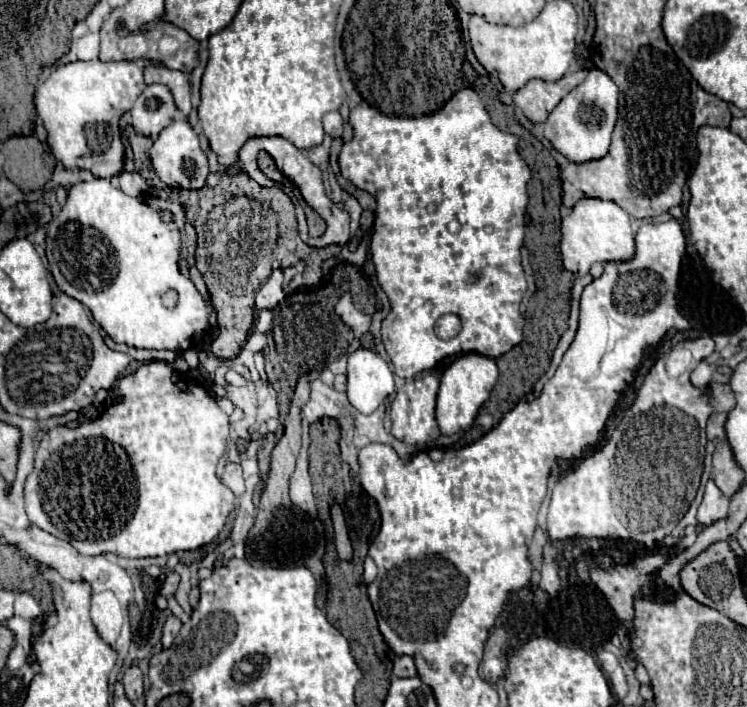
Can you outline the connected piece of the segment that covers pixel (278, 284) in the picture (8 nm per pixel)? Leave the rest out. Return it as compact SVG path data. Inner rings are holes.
M275 269L267 283L257 291L255 295L255 305L257 309L273 309L277 303L285 299L283 291L284 275L281 269Z

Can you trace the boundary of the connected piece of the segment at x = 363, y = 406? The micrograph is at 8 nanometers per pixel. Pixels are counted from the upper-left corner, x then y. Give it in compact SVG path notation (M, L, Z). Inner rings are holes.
M357 349L349 355L347 397L359 413L373 413L393 391L393 373L375 351Z

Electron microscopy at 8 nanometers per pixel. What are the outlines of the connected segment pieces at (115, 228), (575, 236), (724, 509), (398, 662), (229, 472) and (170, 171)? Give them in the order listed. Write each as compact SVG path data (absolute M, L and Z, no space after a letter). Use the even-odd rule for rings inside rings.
M93 179L77 183L69 189L67 203L61 213L53 217L49 223L47 235L47 261L49 269L55 277L57 287L75 297L83 305L87 305L95 317L95 321L107 331L107 335L115 343L125 343L137 349L171 349L171 351L187 351L195 347L209 325L211 301L201 295L193 281L181 275L179 271L179 251L181 239L179 229L185 225L183 207L171 201L157 199L157 209L145 201L145 197L129 197L121 189L113 187L107 179ZM161 211L169 211L175 221L165 223L161 219ZM169 289L179 293L177 309L165 309L161 305L161 295Z
M583 197L571 213L561 219L561 257L565 269L573 275L589 273L593 263L631 259L635 251L635 239L629 223L629 215L613 201L599 197Z
M709 479L705 487L703 501L697 511L699 525L711 525L719 519L723 519L729 513L729 499L719 491L719 487Z
M409 655L395 657L395 661L393 661L393 675L395 677L417 677L417 669L415 669L413 657L409 657Z
M227 463L227 465L225 465L223 483L225 483L235 495L243 495L243 493L245 493L243 473L241 473L241 465L239 465L239 463Z
M173 121L169 123L161 133L159 139L153 143L149 149L151 163L163 183L169 187L179 187L179 189L201 189L205 185L205 179L209 175L209 165L207 165L207 155L203 153L199 145L199 137L193 131L193 127L187 121Z

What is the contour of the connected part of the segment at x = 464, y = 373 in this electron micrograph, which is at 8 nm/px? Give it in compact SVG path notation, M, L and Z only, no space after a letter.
M467 353L457 357L441 375L439 391L437 391L437 405L435 405L435 419L443 435L453 435L471 427L479 407L489 399L491 389L497 381L497 365L491 357L479 353Z

